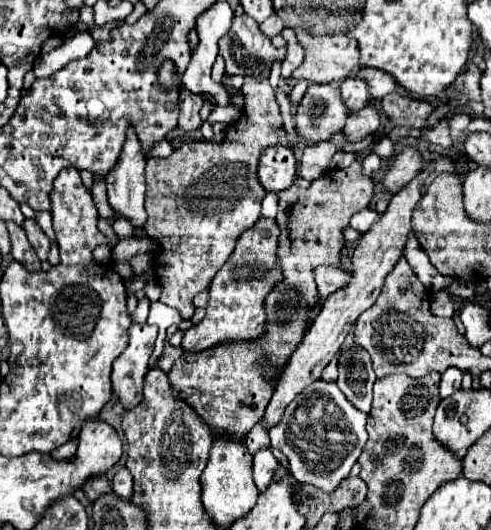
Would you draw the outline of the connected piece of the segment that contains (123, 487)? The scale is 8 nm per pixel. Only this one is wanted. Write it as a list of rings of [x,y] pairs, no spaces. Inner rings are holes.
[[[122,466],[112,478],[112,490],[122,498],[130,498],[132,496],[132,486],[134,486],[132,474],[130,474],[130,470],[126,466]]]

